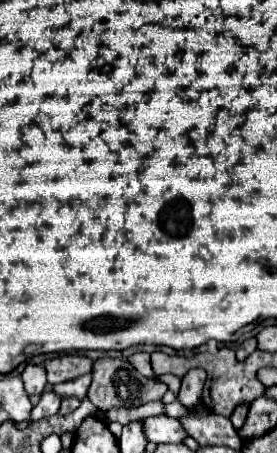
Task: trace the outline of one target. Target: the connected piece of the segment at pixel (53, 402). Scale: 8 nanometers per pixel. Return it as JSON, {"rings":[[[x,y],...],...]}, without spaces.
{"rings":[[[45,392],[39,400],[39,404],[33,408],[31,420],[41,420],[41,418],[47,418],[47,416],[55,416],[59,412],[59,404],[61,404],[61,396],[57,396],[55,392]]]}

